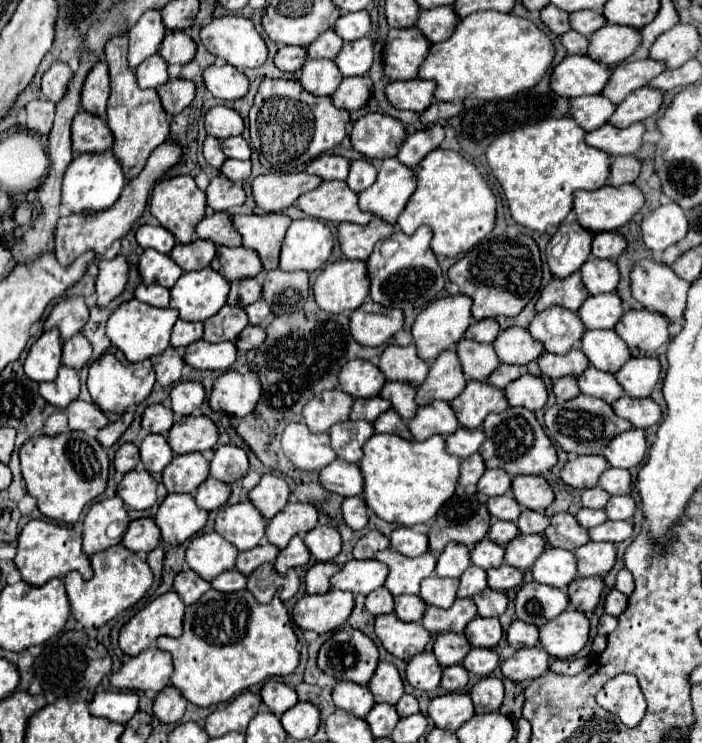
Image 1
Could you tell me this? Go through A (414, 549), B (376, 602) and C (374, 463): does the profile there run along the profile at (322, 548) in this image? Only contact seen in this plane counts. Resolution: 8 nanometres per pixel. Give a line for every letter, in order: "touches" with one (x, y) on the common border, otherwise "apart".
A: apart
B: apart
C: apart

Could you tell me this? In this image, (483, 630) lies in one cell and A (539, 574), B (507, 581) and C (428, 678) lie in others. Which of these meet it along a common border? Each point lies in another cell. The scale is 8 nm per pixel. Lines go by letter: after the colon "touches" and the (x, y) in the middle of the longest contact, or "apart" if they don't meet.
A: apart
B: apart
C: apart

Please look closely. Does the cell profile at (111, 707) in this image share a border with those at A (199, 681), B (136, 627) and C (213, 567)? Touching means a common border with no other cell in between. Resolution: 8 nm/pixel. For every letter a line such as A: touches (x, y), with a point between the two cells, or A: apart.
A: apart
B: apart
C: apart

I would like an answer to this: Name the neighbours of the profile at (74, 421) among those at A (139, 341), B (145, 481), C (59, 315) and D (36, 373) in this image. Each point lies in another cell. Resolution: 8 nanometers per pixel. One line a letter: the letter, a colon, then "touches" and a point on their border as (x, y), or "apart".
A: apart
B: apart
C: apart
D: apart

